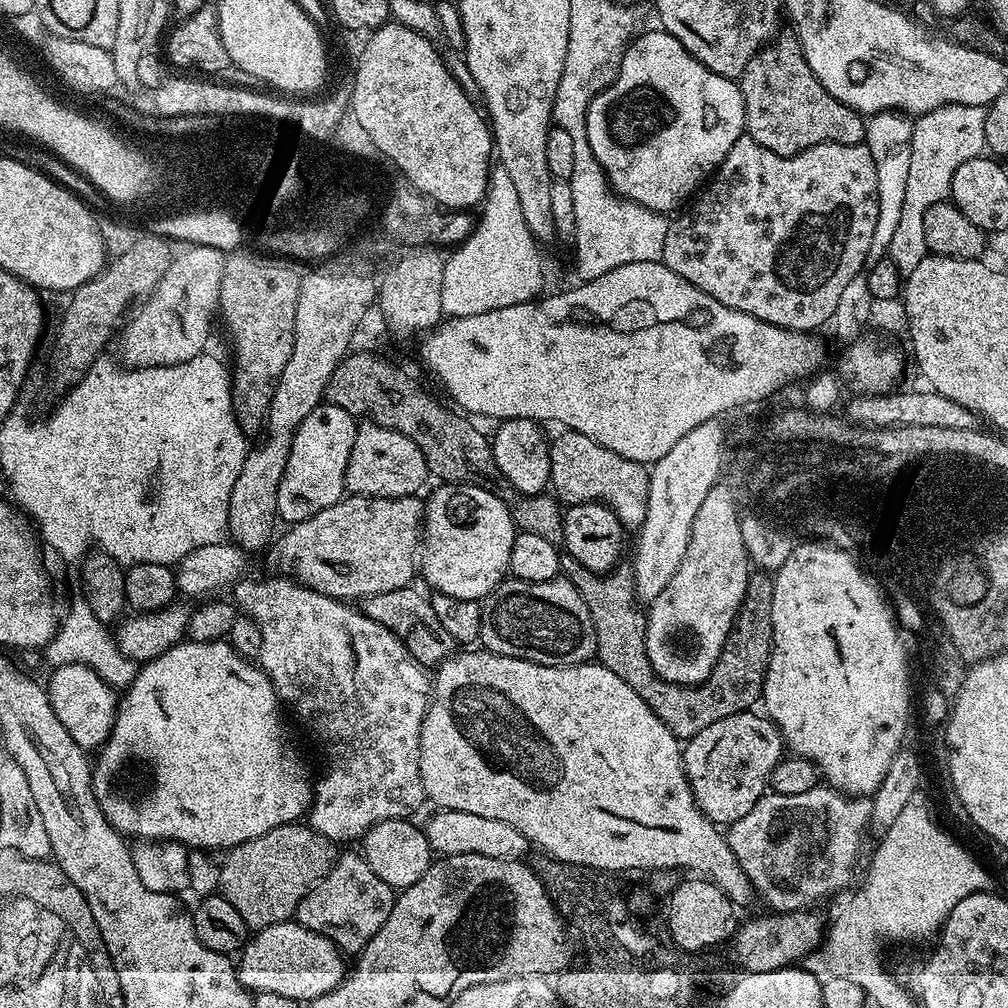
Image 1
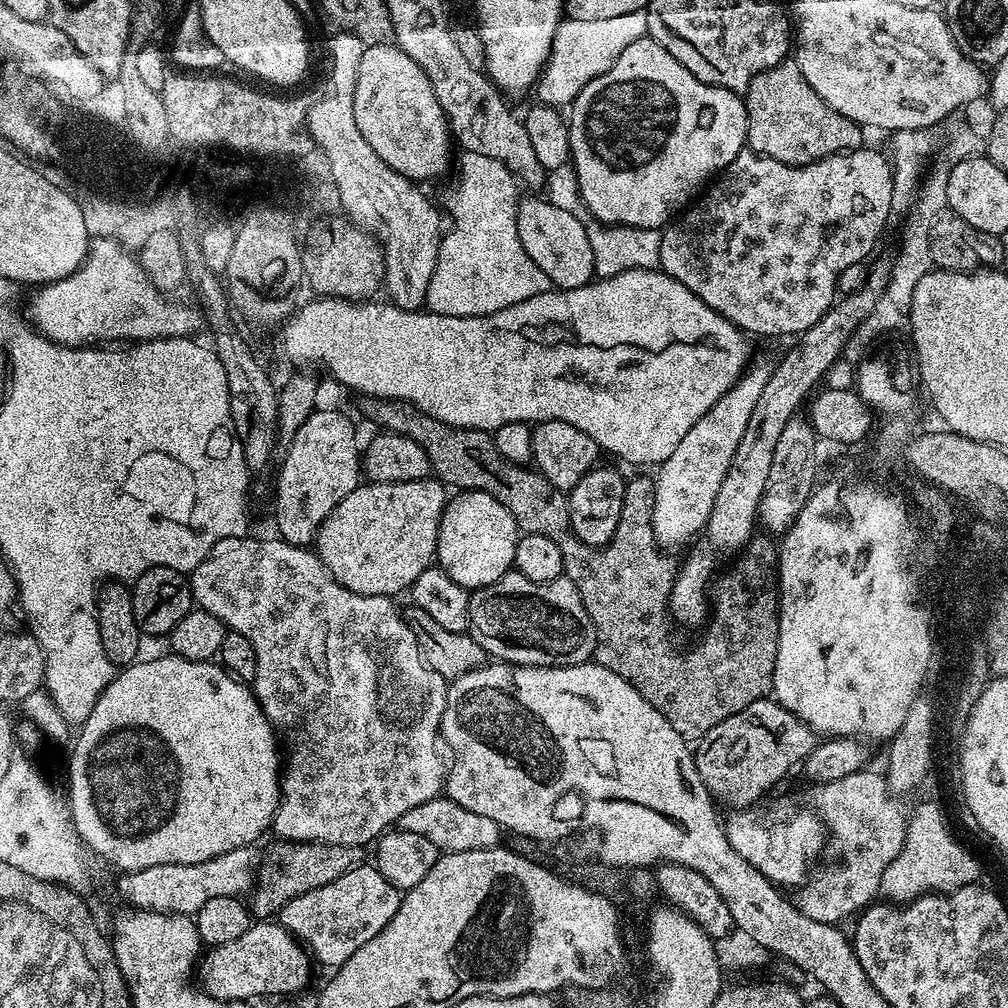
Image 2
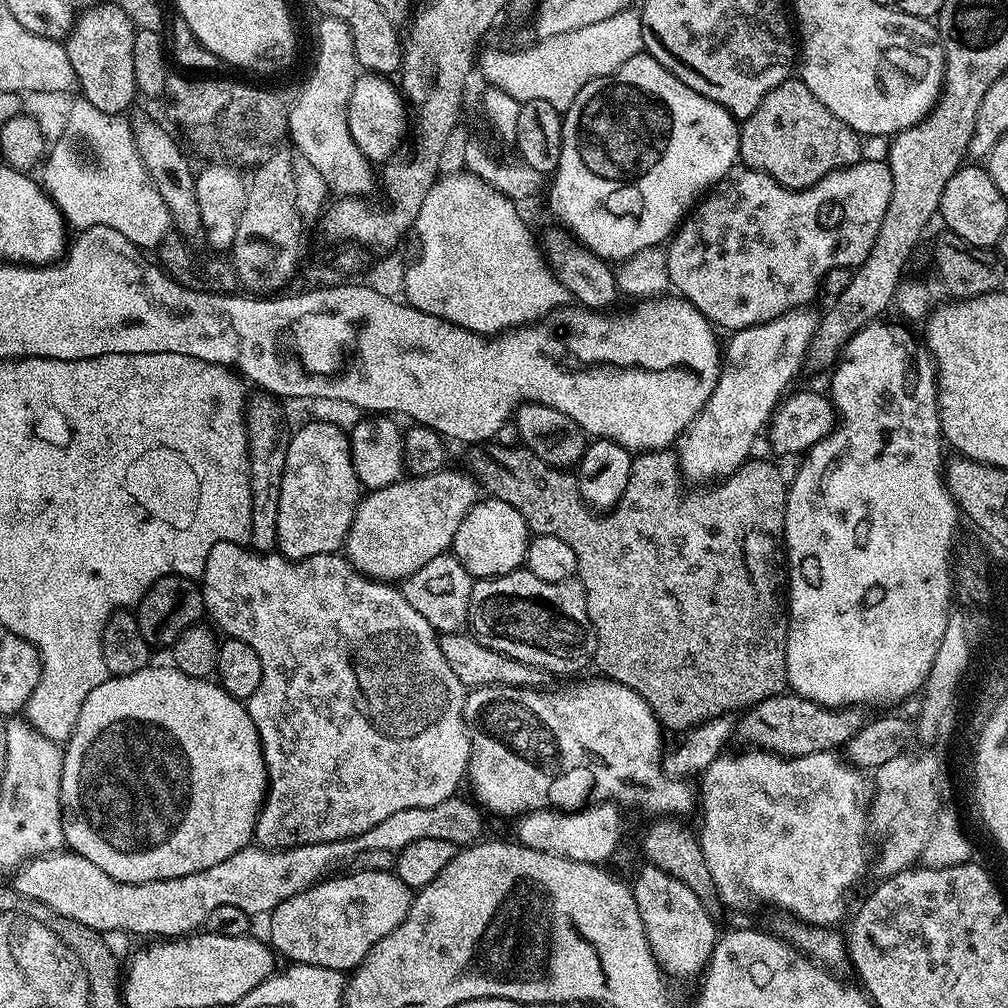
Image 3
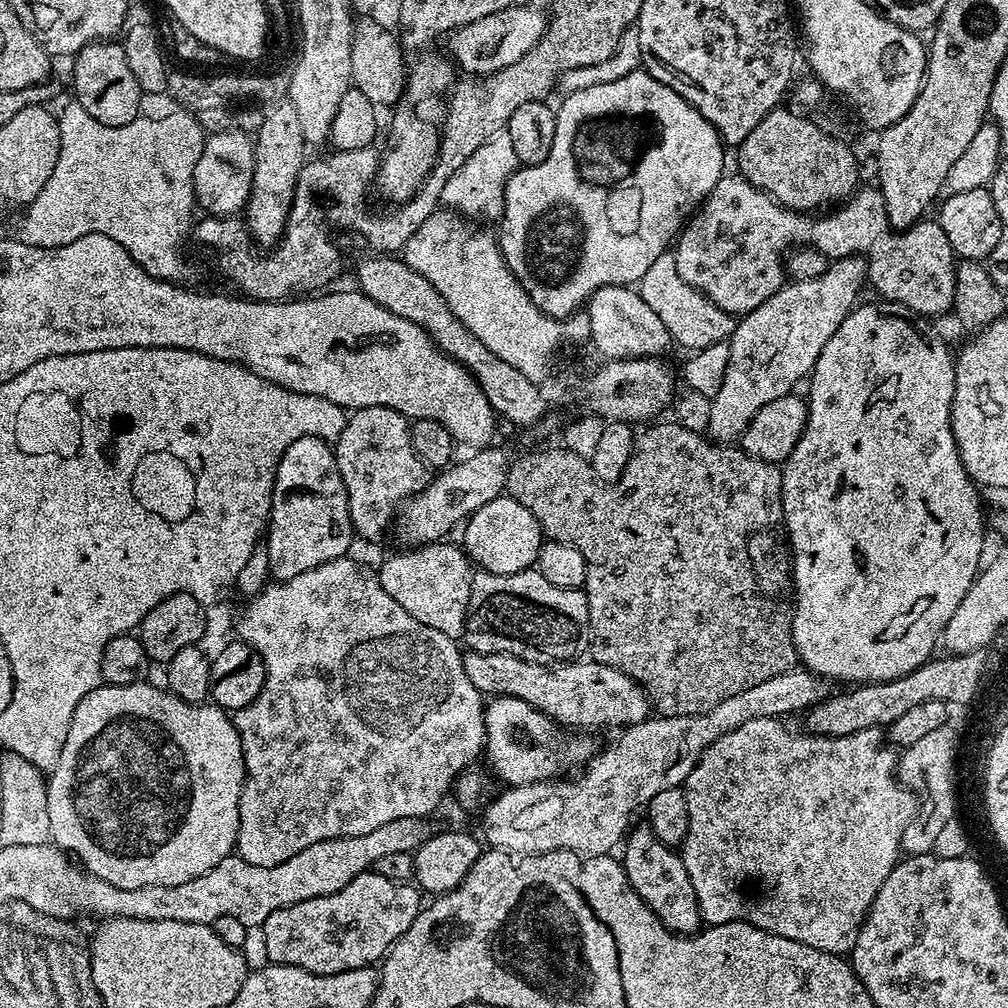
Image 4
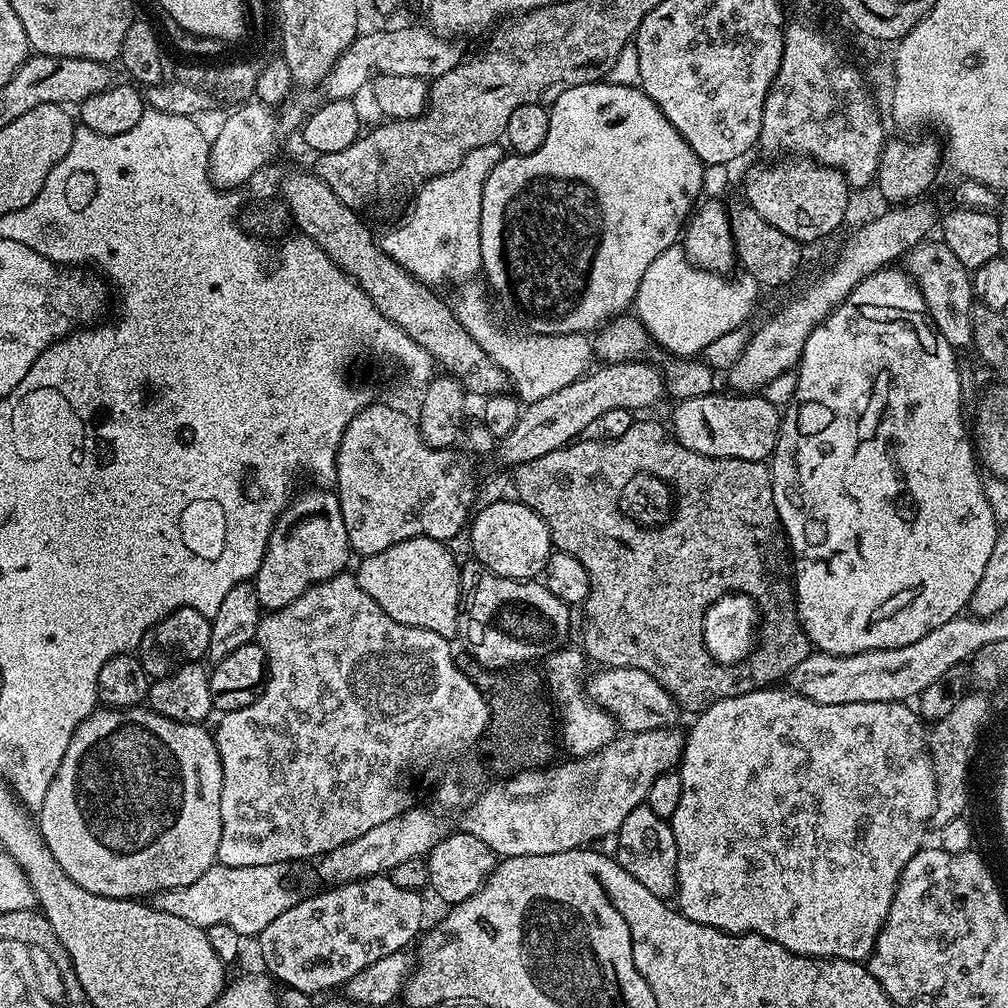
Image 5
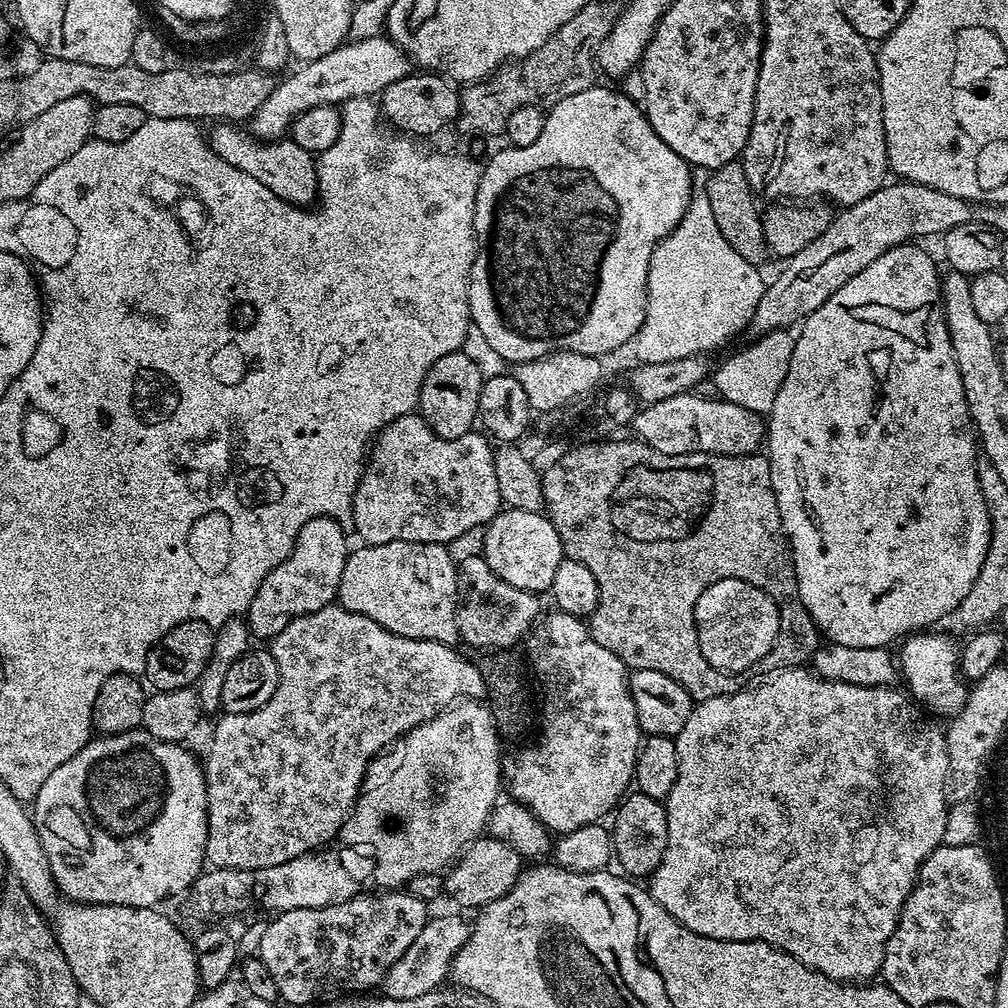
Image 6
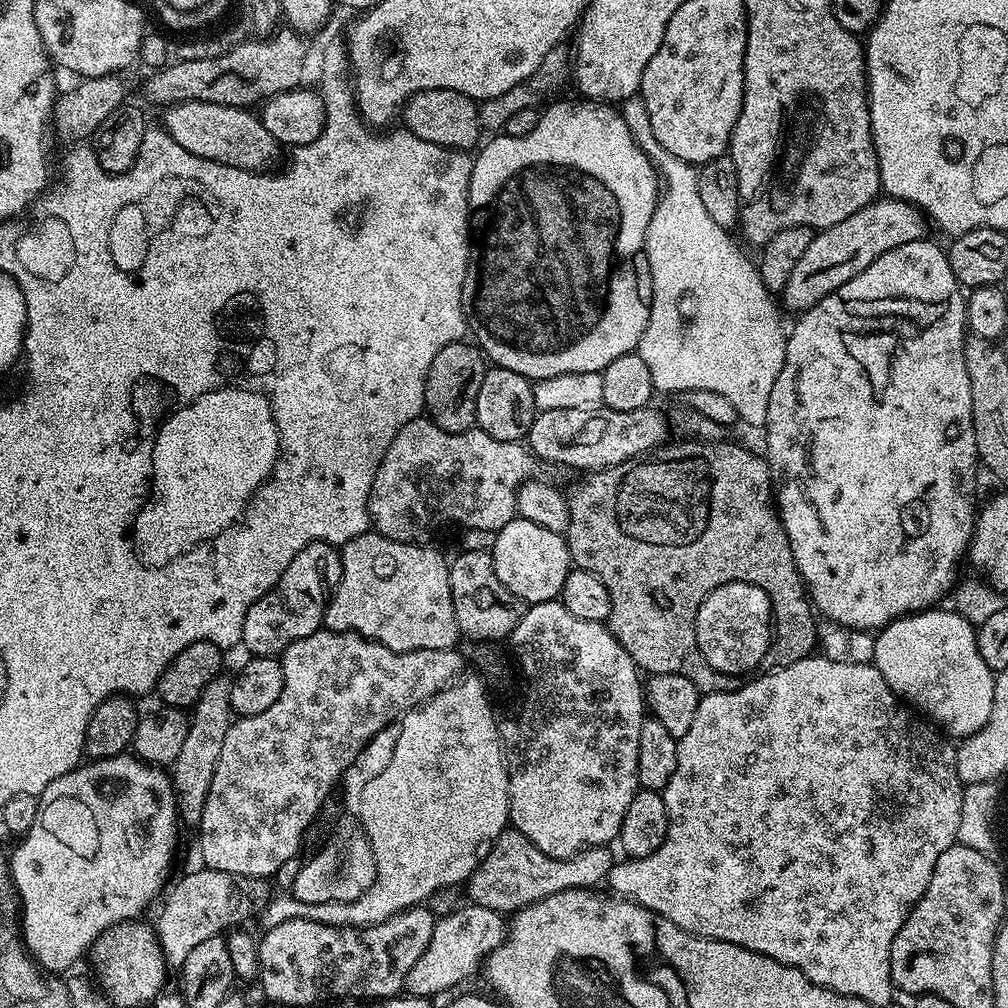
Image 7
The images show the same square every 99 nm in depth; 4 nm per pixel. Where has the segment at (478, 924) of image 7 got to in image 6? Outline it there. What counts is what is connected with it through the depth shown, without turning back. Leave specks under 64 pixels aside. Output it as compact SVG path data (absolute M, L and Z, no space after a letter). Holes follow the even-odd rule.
M440 916L429 919L428 924L414 938L410 950L390 966L390 970L384 975L382 985L383 995L390 998L419 998L424 994L441 987L449 979L452 971L452 957L456 951L467 942L470 935L469 921L464 921L460 916Z

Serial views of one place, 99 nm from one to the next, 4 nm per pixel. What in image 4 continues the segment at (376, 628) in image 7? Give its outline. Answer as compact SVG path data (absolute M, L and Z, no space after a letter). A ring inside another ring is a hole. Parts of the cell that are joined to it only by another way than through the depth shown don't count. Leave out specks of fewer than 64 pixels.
M449 542L421 544L409 547L408 552L400 552L392 556L381 568L378 575L382 582L382 590L410 614L410 618L418 618L422 626L430 626L430 630L438 630L438 634L446 634L451 640L459 641L464 634L464 623L468 620L468 603L472 589L474 565L463 547L456 548Z

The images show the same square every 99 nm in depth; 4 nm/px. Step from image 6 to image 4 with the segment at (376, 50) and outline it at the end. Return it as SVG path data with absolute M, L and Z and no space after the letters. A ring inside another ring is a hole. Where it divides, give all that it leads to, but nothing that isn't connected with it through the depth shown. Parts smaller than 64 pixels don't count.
M513 6L498 10L498 14L486 14L451 33L446 40L447 55L459 71L461 68L469 77L483 78L506 66L514 66L514 62L518 62L518 58L522 58L522 54L530 51L542 38L545 27L545 13L536 8ZM214 132L211 133L205 139L204 145L202 146L202 158L198 158L198 162L194 166L194 170L192 171L192 191L194 193L194 200L197 205L200 204L205 209L203 210L207 215L210 216L234 216L237 215L247 205L248 203L248 195L252 192L252 179L254 178L254 166L256 163L254 162L254 154L256 153L256 149L254 147L253 141L250 139L249 133L247 132Z

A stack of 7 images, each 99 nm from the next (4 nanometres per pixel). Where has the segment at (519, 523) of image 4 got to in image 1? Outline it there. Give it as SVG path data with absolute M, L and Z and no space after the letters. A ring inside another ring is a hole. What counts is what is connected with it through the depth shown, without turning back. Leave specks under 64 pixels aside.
M441 483L440 488L436 488L432 492L432 497L426 500L426 539L422 544L422 551L418 556L418 572L424 580L433 589L433 593L449 596L450 598L462 598L463 600L483 601L485 596L490 595L493 590L500 585L501 580L509 575L508 563L510 562L510 549L514 547L514 538L517 534L516 523L512 520L512 510L509 505L505 504L494 494L490 494L490 490L479 488L473 484L446 484Z

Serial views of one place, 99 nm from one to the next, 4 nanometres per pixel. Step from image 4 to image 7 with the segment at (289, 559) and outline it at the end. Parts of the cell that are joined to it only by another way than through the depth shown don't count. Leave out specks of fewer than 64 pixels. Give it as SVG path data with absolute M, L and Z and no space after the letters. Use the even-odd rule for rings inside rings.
M319 540L303 548L294 558L294 562L290 562L290 566L286 566L282 578L278 578L275 586L266 594L262 594L262 598L258 598L258 602L254 602L254 606L250 606L250 610L246 610L246 622L242 626L242 638L240 639L242 648L245 648L252 656L276 658L294 642L298 642L300 638L306 638L310 634L321 631L324 611L328 609L329 599L341 578L340 553L333 545L323 544Z

